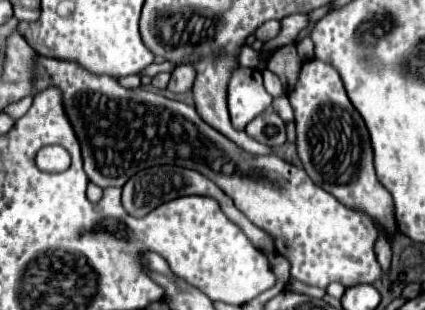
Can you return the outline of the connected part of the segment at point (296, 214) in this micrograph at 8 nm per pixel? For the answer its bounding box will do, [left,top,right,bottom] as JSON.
[32,57,382,287]

